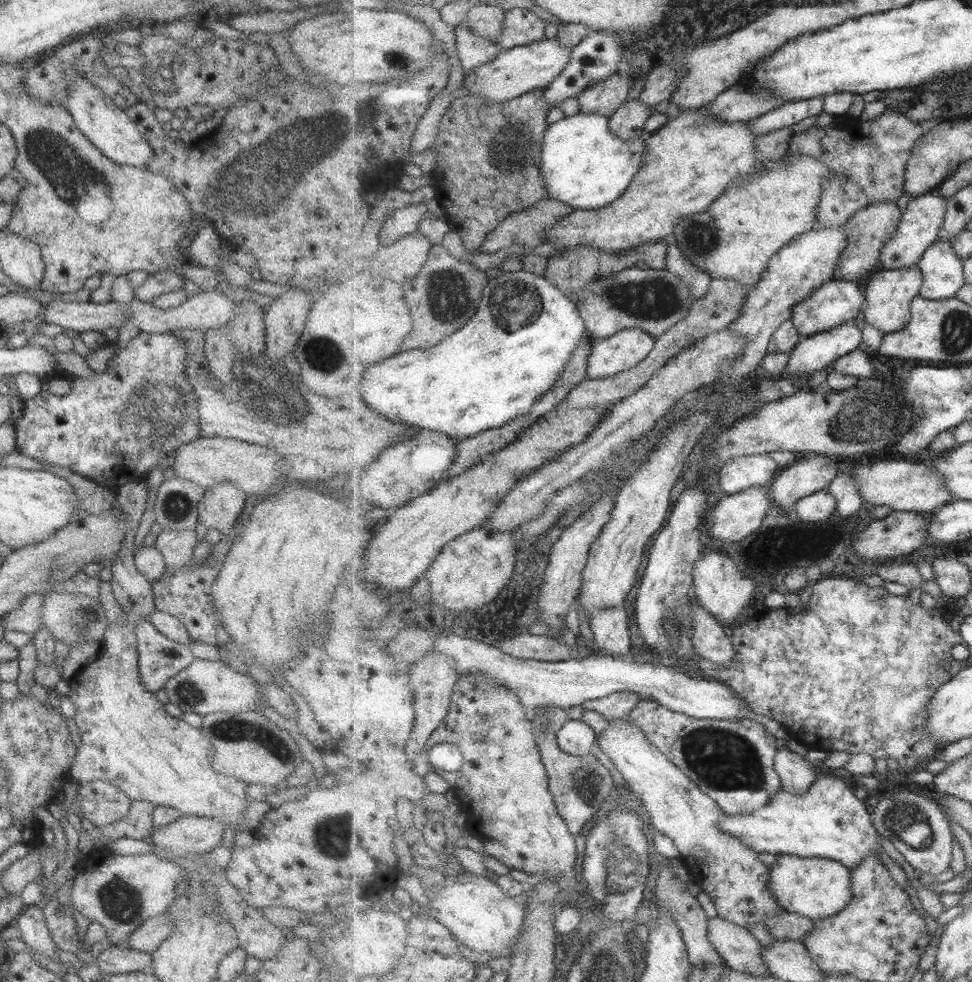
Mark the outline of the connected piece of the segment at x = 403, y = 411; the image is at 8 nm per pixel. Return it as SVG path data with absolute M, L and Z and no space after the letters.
M501 272L500 275L491 278L488 282L488 286L484 288L484 294L481 297L480 304L476 315L473 320L468 323L457 334L453 334L451 338L443 340L439 346L423 352L423 350L411 350L411 352L405 352L405 354L399 354L395 358L389 358L389 360L383 360L379 362L375 368L369 368L369 372L365 372L367 380L365 382L375 382L367 388L367 394L365 394L365 400L369 402L369 406L373 410L377 410L379 414L383 414L385 418L393 420L393 422L407 422L413 424L413 426L419 426L421 429L439 431L451 436L452 439L461 440L475 435L479 435L480 432L488 431L495 428L501 428L504 424L515 420L518 416L528 413L533 406L535 406L538 400L544 394L547 394L556 382L561 380L567 363L571 360L573 353L578 349L578 346L582 344L584 336L588 332L584 318L580 315L580 309L576 302L567 296L563 291L557 289L552 281L547 280L545 277L533 274L532 272Z

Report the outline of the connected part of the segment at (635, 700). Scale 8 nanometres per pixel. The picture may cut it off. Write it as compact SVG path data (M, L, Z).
M615 692L611 696L605 698L597 698L597 700L587 700L581 704L584 710L592 710L605 719L625 719L633 712L633 709L643 700L639 693L634 692Z

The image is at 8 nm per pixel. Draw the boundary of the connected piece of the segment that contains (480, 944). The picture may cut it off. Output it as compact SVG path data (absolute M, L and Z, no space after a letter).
M465 874L452 876L437 892L436 897L429 899L430 912L432 916L441 924L451 929L456 938L469 949L479 953L487 953L493 958L509 957L516 947L520 934L524 931L524 918L526 917L526 907L523 901L517 897L509 896L496 881L491 882L489 877Z

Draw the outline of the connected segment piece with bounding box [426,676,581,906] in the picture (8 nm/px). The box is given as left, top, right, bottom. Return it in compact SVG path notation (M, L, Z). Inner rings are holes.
M460 676L454 688L449 714L431 735L426 748L430 750L438 744L447 742L460 747L464 756L464 765L457 772L447 772L437 768L434 768L433 772L451 784L451 797L463 805L470 823L467 830L481 841L483 852L509 868L523 870L531 878L545 875L555 879L564 888L566 902L574 906L572 900L574 892L581 900L581 890L577 888L579 886L577 866L575 866L577 864L576 836L560 816L553 794L549 792L549 778L541 762L536 730L537 726L530 717L528 708L521 704L520 697L510 688L477 676Z

